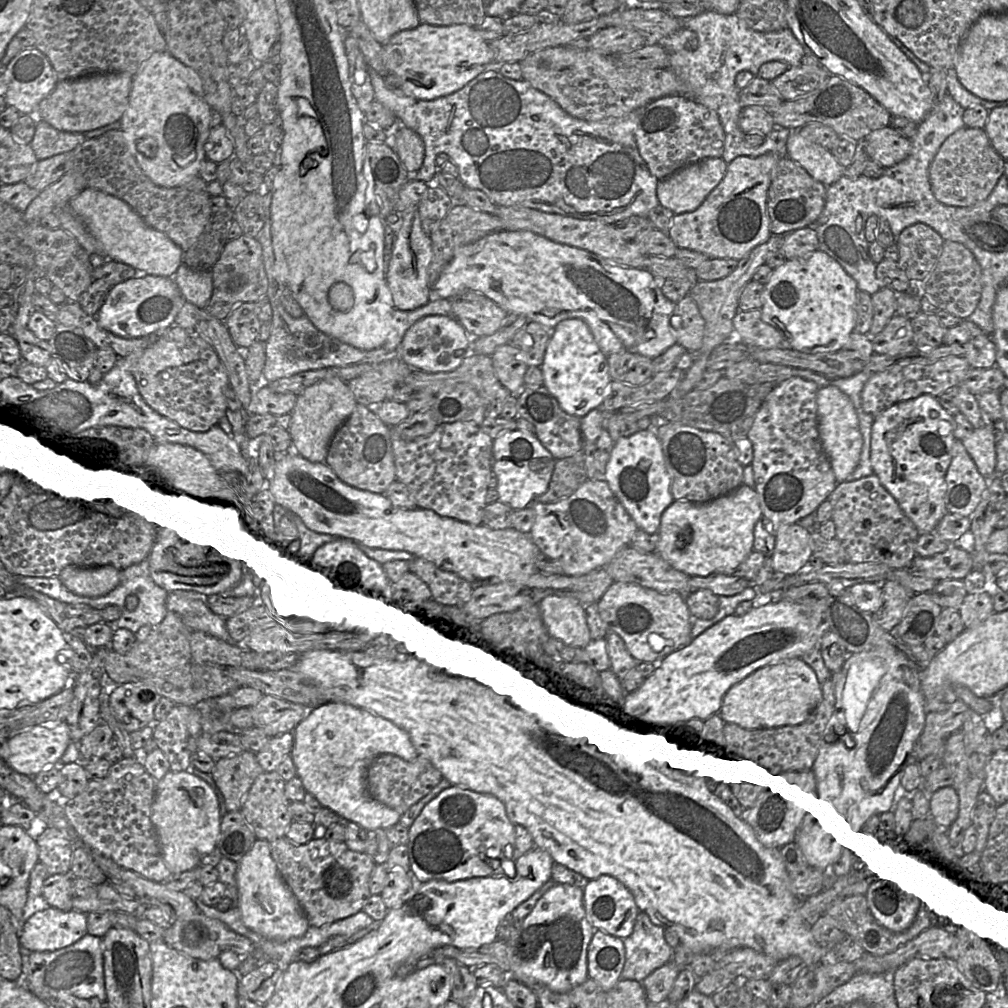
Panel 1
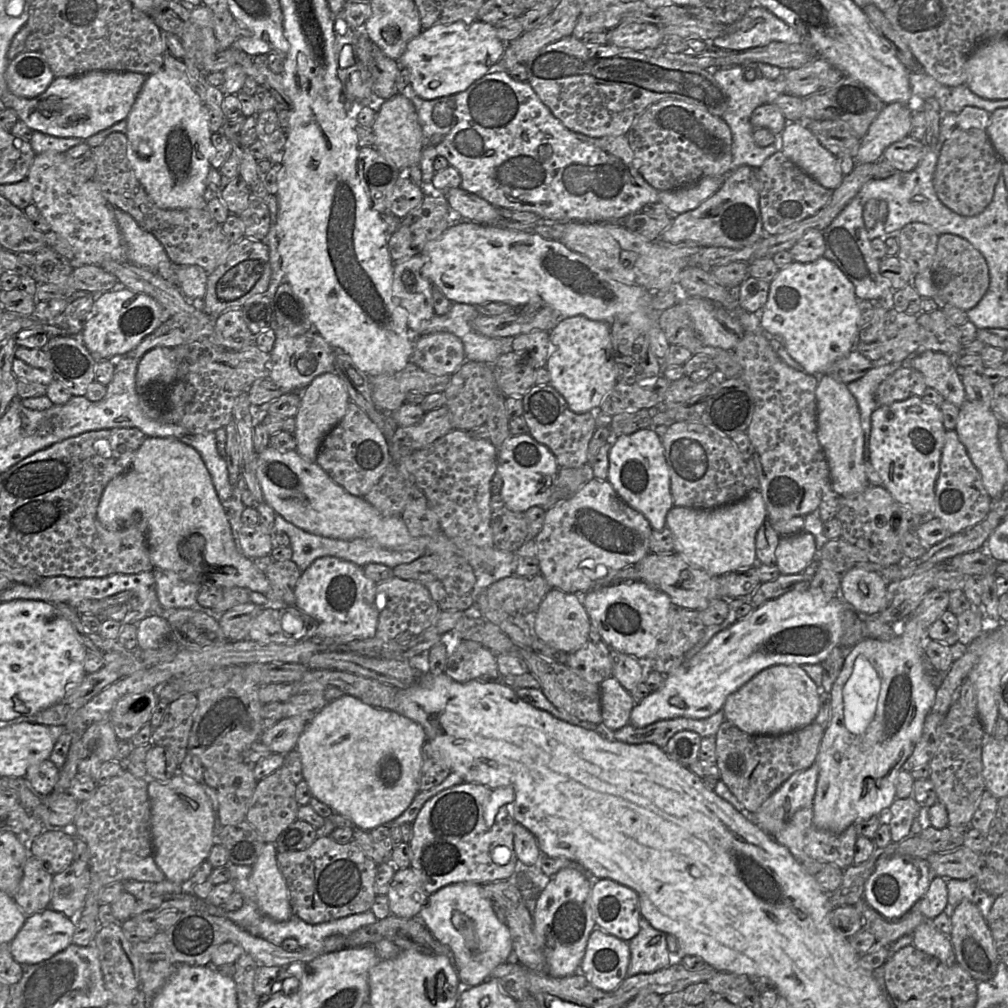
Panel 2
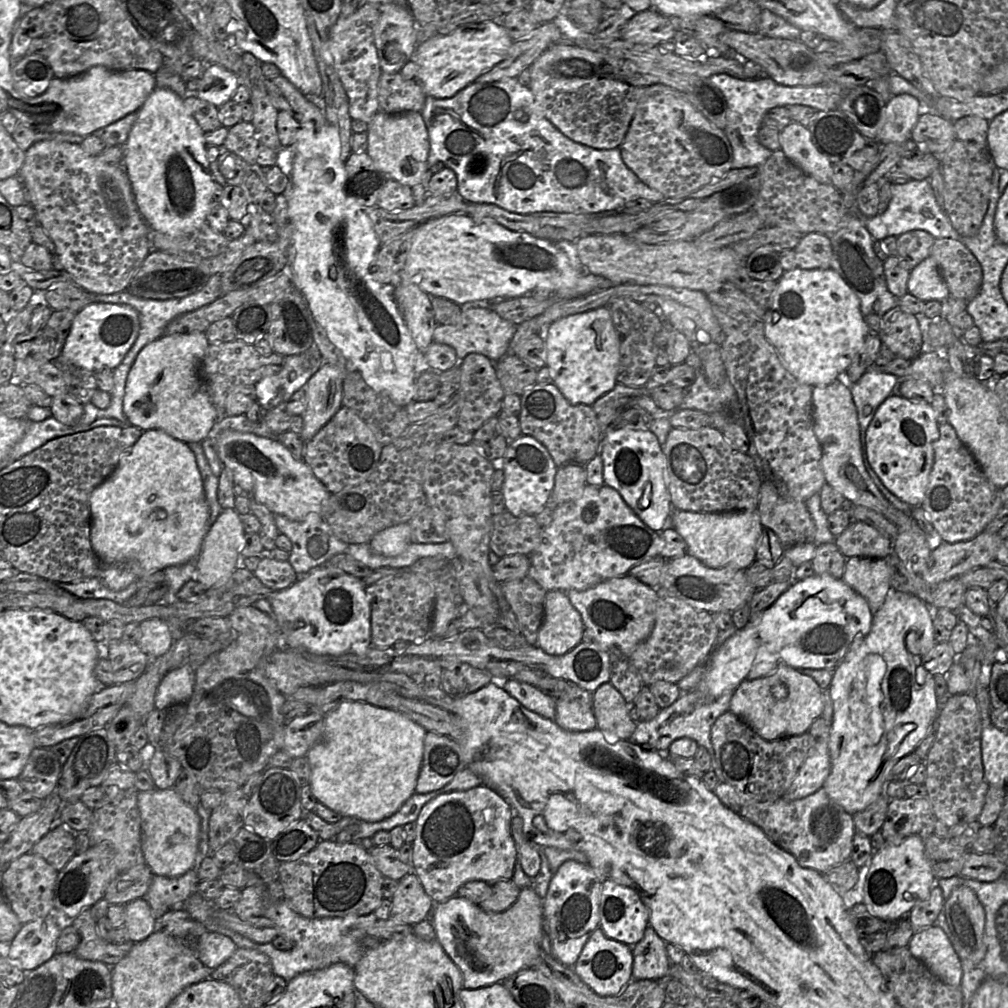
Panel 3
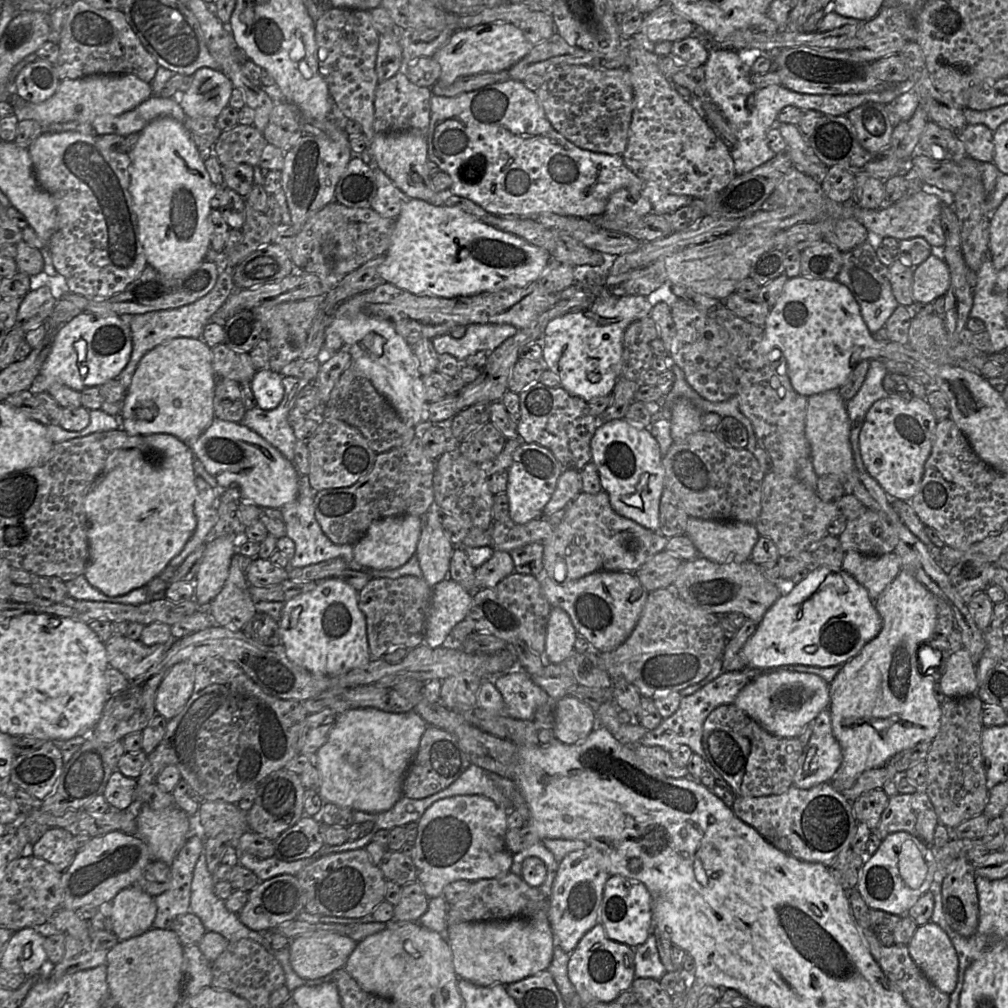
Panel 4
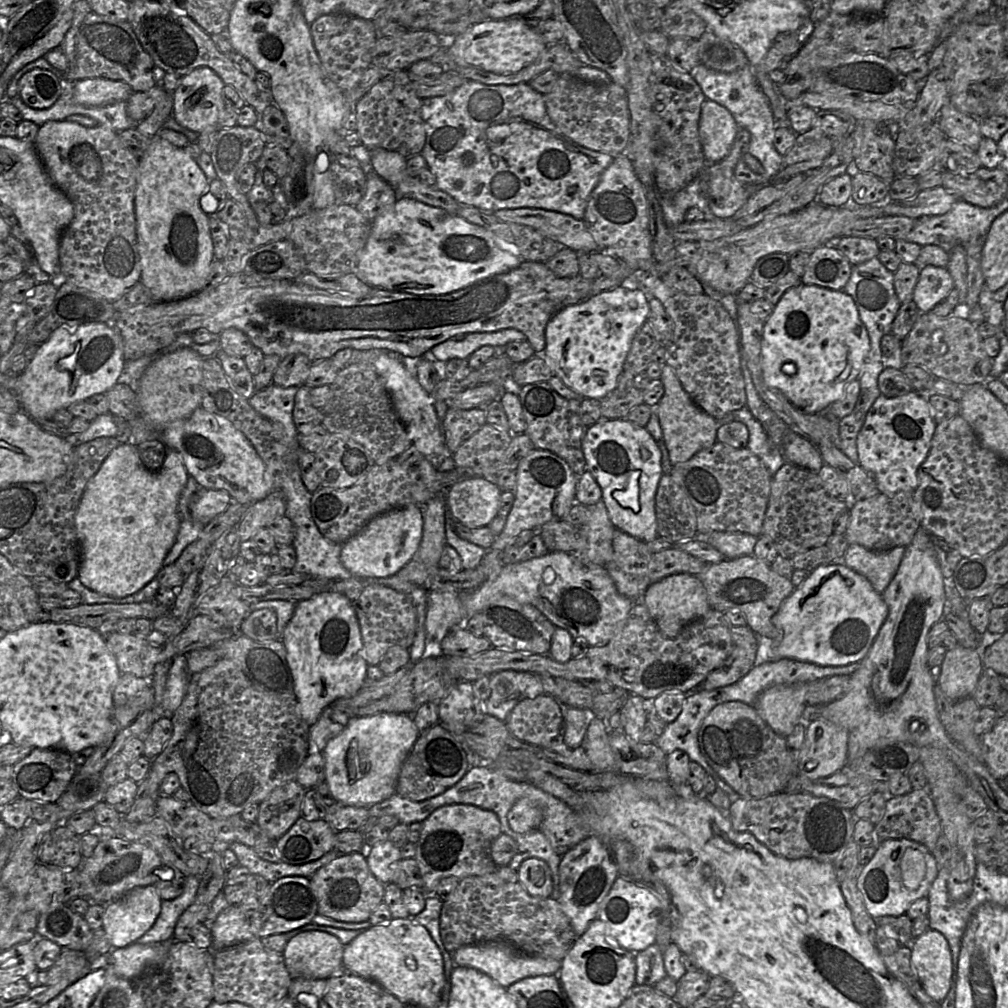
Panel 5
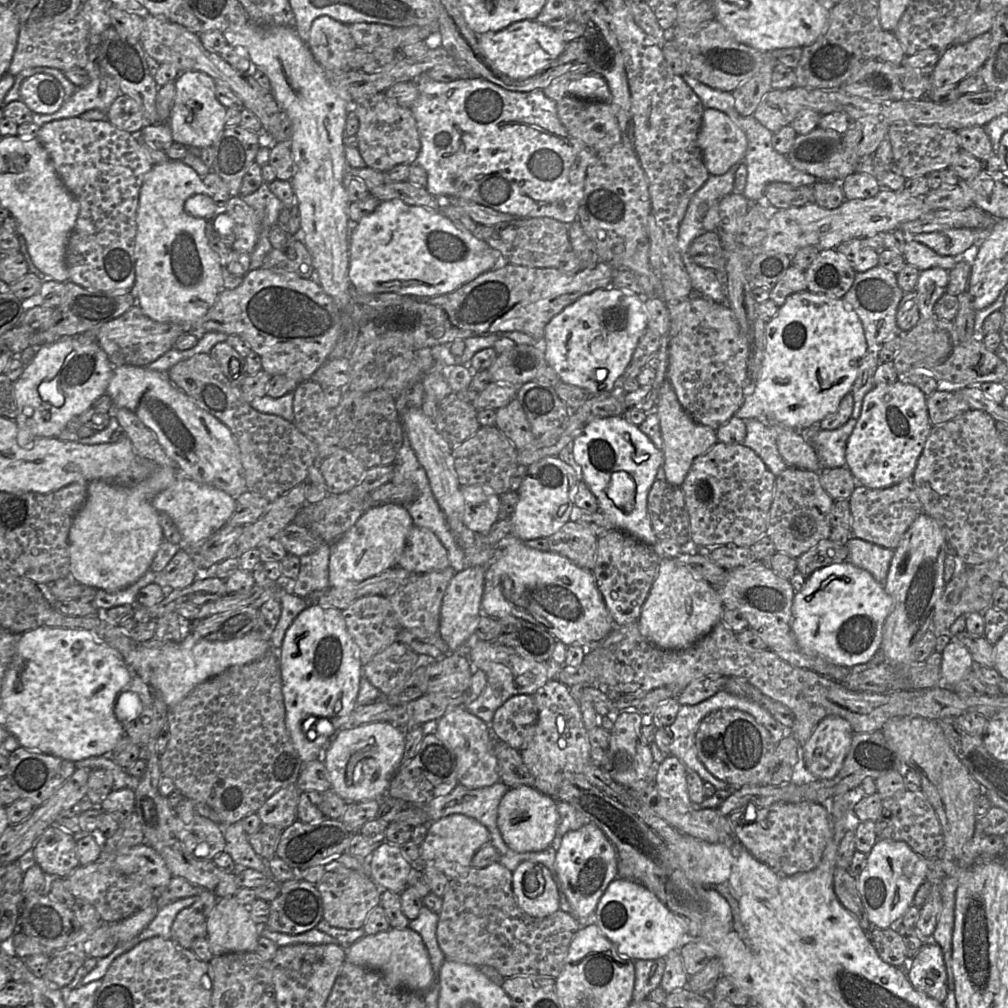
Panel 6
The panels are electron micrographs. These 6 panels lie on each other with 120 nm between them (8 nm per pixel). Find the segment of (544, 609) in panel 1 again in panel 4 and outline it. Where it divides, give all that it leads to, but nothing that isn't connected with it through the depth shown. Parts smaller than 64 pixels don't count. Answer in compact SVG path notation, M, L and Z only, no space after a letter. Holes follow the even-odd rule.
M552 607L547 624L544 659L560 664L574 651L578 633L569 615L561 608Z

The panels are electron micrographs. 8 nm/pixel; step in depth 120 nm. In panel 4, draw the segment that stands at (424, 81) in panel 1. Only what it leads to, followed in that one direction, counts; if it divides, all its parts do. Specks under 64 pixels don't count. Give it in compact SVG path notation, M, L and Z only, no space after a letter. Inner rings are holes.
M487 23L455 31L433 56L441 68L437 83L451 85L463 76L509 70L529 53L531 47L520 28L511 23Z

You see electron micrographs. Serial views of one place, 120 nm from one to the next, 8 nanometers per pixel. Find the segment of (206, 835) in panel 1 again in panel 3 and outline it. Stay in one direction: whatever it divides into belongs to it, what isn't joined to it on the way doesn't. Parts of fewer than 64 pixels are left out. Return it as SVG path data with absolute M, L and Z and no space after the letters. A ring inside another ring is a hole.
M173 788L138 792L137 804L141 819L141 846L145 863L153 874L178 877L195 865L201 819Z

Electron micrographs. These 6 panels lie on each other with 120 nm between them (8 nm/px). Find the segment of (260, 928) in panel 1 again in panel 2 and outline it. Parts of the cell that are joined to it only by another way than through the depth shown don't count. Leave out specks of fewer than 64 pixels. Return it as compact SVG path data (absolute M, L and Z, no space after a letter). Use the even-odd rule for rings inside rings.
M265 843L252 865L251 880L255 886L260 911L276 921L293 916L286 881L277 863L275 843Z

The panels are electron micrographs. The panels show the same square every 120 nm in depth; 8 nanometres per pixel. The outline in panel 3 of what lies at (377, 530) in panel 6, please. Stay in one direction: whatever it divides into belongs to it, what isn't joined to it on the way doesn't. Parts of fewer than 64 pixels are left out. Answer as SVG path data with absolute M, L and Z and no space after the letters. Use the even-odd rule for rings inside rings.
M401 523L378 532L369 541L369 546L375 554L394 557L403 553L411 542L409 523Z

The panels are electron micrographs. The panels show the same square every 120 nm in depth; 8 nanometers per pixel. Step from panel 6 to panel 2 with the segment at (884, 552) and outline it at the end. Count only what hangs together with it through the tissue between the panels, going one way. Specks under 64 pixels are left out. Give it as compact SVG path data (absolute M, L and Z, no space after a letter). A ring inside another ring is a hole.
M854 567L842 575L842 599L858 614L878 616L886 604L887 585L878 572Z

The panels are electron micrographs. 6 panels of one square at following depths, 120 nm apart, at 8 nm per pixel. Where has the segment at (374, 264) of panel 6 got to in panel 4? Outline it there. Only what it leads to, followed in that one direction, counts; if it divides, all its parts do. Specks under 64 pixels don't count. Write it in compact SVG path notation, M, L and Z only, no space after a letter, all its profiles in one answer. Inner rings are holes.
M411 198L395 219L391 243L378 273L385 283L417 296L454 298L523 288L538 281L551 259L545 249L483 223L458 208L435 206L424 200Z

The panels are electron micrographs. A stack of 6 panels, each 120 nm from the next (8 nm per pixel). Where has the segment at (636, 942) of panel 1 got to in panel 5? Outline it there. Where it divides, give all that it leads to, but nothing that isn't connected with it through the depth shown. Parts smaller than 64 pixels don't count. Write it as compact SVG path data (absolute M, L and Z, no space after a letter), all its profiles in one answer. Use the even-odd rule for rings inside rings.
M655 943L634 953L636 985L654 986L666 976L663 950Z

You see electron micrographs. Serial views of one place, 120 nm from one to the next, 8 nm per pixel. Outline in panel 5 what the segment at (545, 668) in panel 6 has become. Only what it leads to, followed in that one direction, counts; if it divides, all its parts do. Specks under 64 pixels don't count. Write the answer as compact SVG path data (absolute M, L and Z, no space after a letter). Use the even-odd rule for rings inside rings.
M504 670L489 676L491 695L482 702L483 713L505 721L515 705L526 698L544 693L539 675L515 670Z

